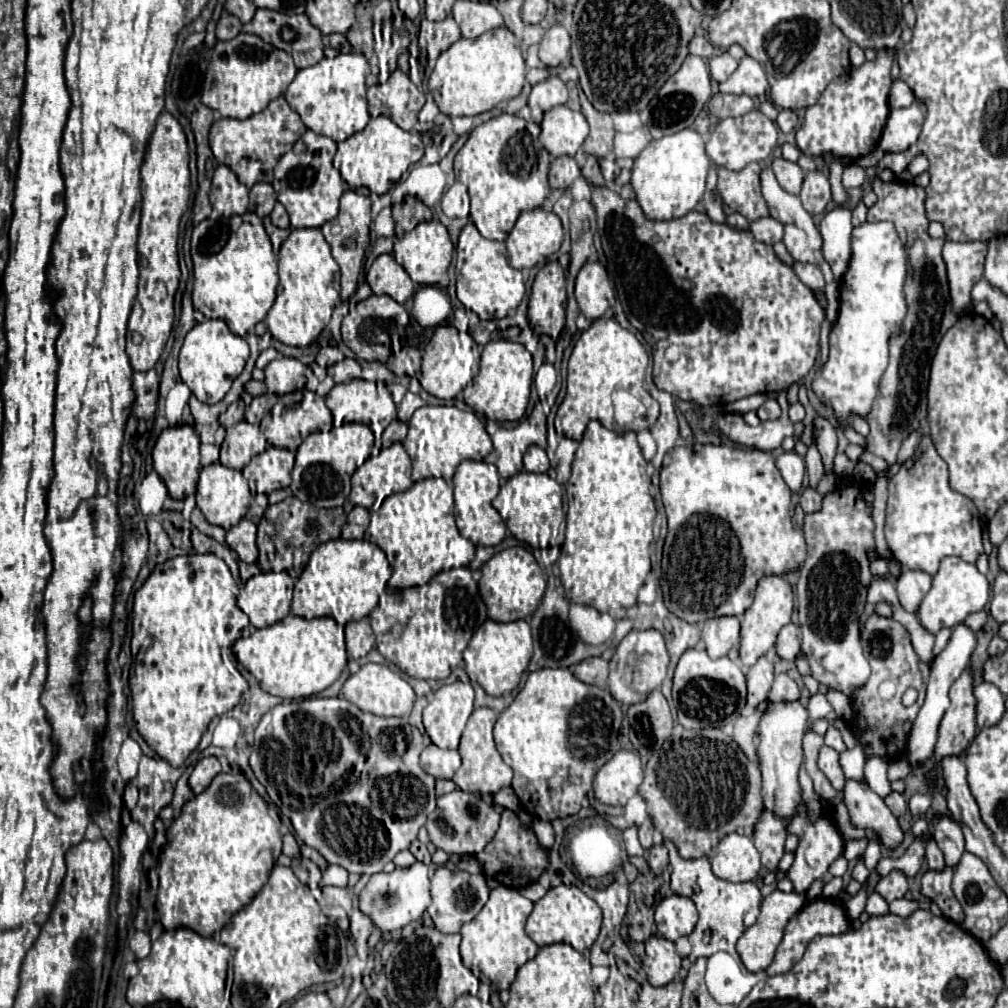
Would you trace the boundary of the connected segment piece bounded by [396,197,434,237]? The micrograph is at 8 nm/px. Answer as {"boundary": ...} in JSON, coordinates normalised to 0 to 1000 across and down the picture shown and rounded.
{"boundary":[[[403,195],[399,201],[399,213],[393,219],[393,235],[399,235],[403,229],[409,229],[419,219],[427,219],[429,213],[431,209],[419,199],[415,199],[413,195]]]}

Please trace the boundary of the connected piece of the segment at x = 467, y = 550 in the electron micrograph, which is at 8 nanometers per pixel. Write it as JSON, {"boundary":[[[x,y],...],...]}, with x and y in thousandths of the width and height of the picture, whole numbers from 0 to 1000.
{"boundary":[[[419,475],[405,487],[381,495],[379,503],[369,509],[361,535],[373,539],[383,549],[389,563],[389,572],[385,576],[387,582],[403,584],[421,580],[438,564],[466,561],[472,541],[456,533],[448,511],[450,487],[440,475]]]}

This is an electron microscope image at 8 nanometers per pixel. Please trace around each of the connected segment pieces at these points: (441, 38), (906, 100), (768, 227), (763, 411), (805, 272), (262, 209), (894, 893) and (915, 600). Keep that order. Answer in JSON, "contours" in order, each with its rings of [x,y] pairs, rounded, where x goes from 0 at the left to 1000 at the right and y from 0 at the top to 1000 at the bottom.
{"contours":[[[[442,17],[440,21],[427,21],[427,23],[431,23],[431,43],[435,51],[442,51],[448,43],[452,43],[458,37],[448,17]]],[[[889,78],[889,80],[885,80],[885,88],[883,88],[883,108],[891,108],[891,106],[899,106],[899,104],[903,104],[907,100],[907,92],[905,92],[905,88],[897,82],[897,80],[893,80],[893,78]]],[[[758,215],[758,217],[750,217],[744,221],[744,229],[750,235],[750,239],[768,243],[776,237],[776,223],[772,219],[768,219],[766,215]]],[[[760,396],[760,400],[752,406],[752,414],[756,416],[756,418],[762,418],[762,416],[772,416],[774,414],[774,402],[770,400],[770,396]]],[[[790,259],[786,265],[788,265],[788,269],[790,269],[792,277],[794,277],[800,285],[804,285],[806,289],[808,289],[808,287],[815,287],[815,285],[817,285],[817,273],[815,273],[815,269],[812,267],[812,263]]],[[[254,182],[248,188],[248,203],[246,209],[254,211],[256,215],[264,215],[270,211],[270,205],[274,201],[274,191],[268,182]]],[[[887,864],[887,866],[883,866],[883,868],[879,868],[879,870],[873,872],[873,876],[869,878],[869,884],[881,896],[885,896],[887,892],[895,892],[897,890],[897,886],[901,884],[901,872],[897,870],[897,866]]],[[[895,564],[895,570],[889,576],[889,586],[891,586],[891,594],[893,600],[903,606],[909,608],[915,592],[921,588],[925,578],[925,572],[917,566],[907,566],[907,564]]]]}

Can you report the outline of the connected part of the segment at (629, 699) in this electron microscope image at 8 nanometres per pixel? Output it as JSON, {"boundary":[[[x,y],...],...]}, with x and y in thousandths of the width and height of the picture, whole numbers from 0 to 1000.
{"boundary":[[[651,624],[641,626],[625,626],[615,640],[611,642],[609,652],[605,654],[605,670],[603,670],[603,684],[607,691],[619,699],[629,699],[639,695],[647,684],[653,684],[661,672],[663,664],[663,646],[659,640],[659,632]]]}

